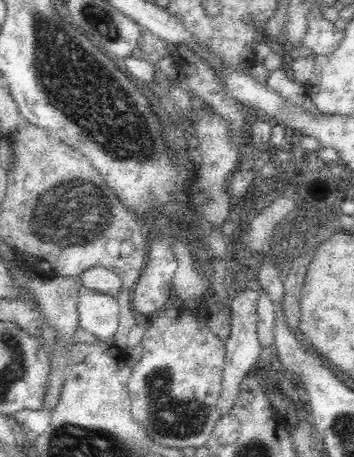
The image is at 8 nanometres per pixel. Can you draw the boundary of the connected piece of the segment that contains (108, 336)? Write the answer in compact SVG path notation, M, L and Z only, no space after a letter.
M80 288L77 306L79 327L102 341L112 341L118 331L118 299L95 288Z

